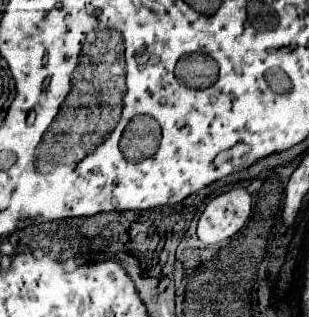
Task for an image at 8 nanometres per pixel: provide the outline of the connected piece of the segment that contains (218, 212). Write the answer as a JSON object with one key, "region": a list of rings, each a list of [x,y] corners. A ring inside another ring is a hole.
{"region":[[[235,184],[231,190],[215,196],[205,206],[197,224],[197,236],[207,246],[223,242],[239,232],[249,216],[251,194],[243,186]]]}

